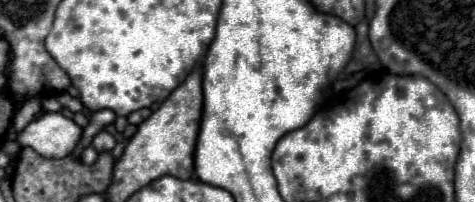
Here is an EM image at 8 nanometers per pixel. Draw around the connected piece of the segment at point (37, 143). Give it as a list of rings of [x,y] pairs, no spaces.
[[[44,112],[16,138],[20,148],[34,148],[44,158],[66,158],[82,138],[82,128],[60,112]]]

